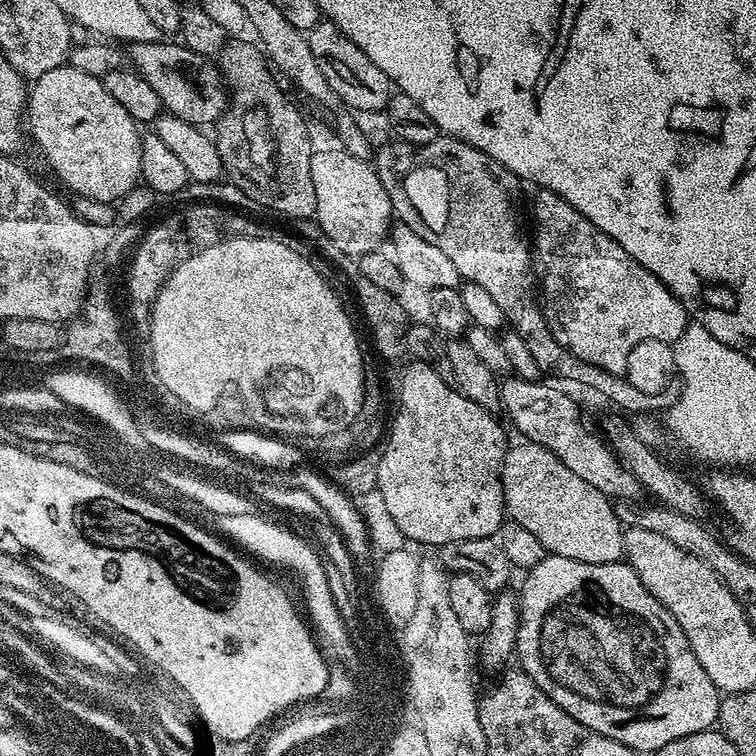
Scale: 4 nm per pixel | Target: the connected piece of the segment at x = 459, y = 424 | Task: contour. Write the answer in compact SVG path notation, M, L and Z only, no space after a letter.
M412 360L405 363L403 368L400 405L396 408L396 417L393 420L391 417L383 441L385 444L380 452L376 483L398 530L402 530L405 541L413 545L443 546L470 538L495 537L506 519L500 477L506 451L503 426L495 420L497 417L493 413L478 406L478 402L470 402L470 398L461 394L445 377L438 375L432 365Z

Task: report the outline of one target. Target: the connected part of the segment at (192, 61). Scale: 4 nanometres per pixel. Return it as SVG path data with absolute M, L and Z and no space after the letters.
M159 39L127 45L127 63L138 75L146 78L150 86L154 86L154 94L158 94L161 105L167 111L197 126L215 125L224 115L230 99L220 69L209 57L190 50L183 42L164 43L163 39Z

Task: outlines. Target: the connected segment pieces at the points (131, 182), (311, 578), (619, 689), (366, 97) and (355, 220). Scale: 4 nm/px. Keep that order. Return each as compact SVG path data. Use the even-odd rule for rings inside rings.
M61 66L54 70L46 70L37 80L31 81L28 88L26 105L26 128L30 140L40 147L44 160L56 171L56 176L77 197L86 200L97 200L103 204L118 202L132 188L137 187L140 180L140 142L138 121L114 99L106 94L103 79L90 74L82 74L82 70L71 66Z
M247 512L240 516L219 516L214 523L216 524L212 528L215 533L221 534L247 555L254 554L270 564L280 564L284 568L295 570L304 590L308 610L306 614L311 625L318 628L323 640L328 644L329 655L332 654L344 668L352 668L356 655L355 648L352 646L344 622L344 614L338 610L334 596L330 593L329 582L326 579L325 561L315 558L315 545L302 539L295 531L290 532L281 528L278 525L281 523L264 516L260 518L254 515L254 512Z
M548 554L538 566L527 569L525 576L528 577L524 585L518 588L520 622L515 659L574 722L582 722L582 726L622 742L636 754L655 754L666 742L674 742L674 738L707 732L716 724L722 699L720 689L710 682L702 662L694 658L682 626L642 586L642 578L634 574L627 562L591 564Z
M321 18L306 35L310 51L341 105L349 104L356 112L383 113L387 109L394 85L389 76L382 74L382 70L378 70L378 66L370 62L362 46L357 46L353 40L346 38L346 34L338 30L336 23L327 18Z
M320 148L315 149L311 156L310 176L314 183L315 194L315 220L323 230L327 243L338 250L343 256L359 258L368 252L377 251L380 244L385 243L390 229L394 223L392 203L388 197L387 190L382 186L375 167L367 159L354 157L343 148Z

